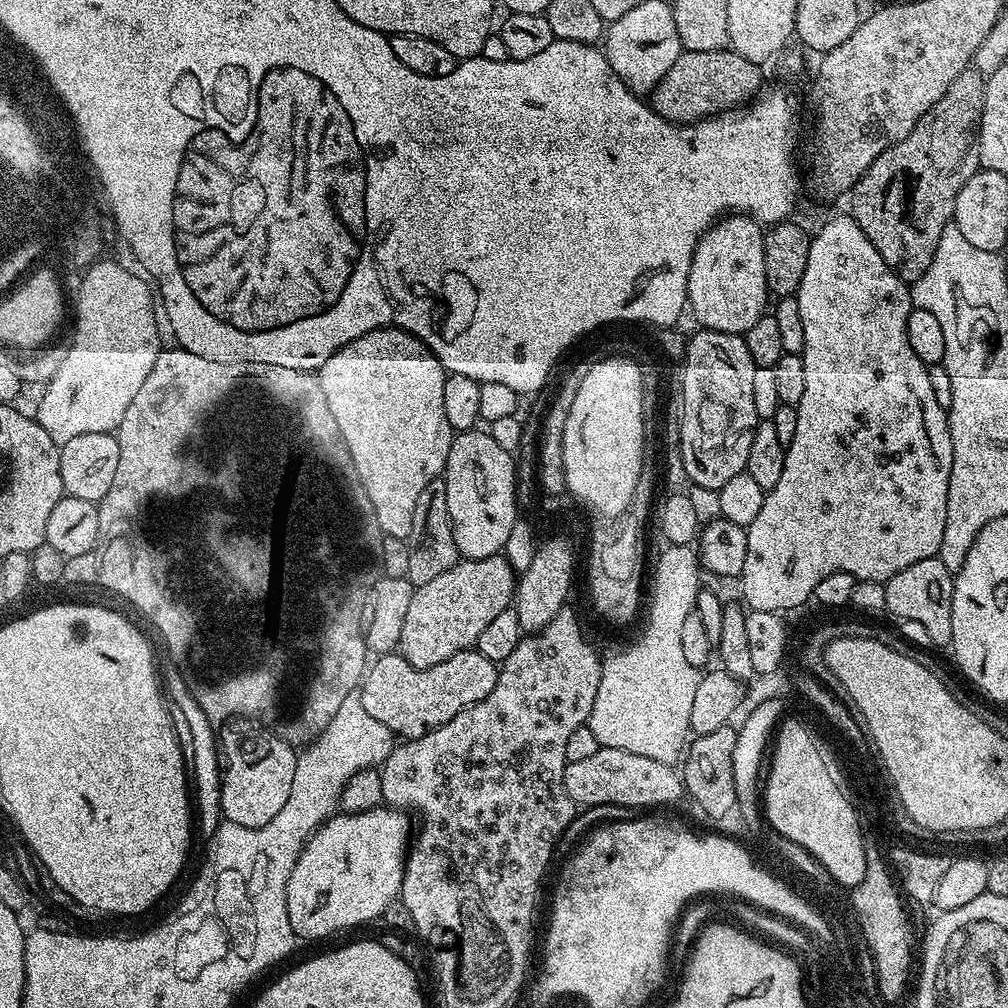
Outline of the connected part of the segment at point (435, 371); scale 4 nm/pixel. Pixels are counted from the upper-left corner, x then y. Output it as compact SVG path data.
M375 328L368 332L362 338L351 340L346 346L342 346L318 370L318 379L322 388L322 394L326 396L326 406L330 406L330 414L334 422L338 422L338 430L344 439L346 450L352 459L354 470L360 479L360 485L364 488L364 493L368 495L374 514L376 515L376 524L385 537L393 540L407 541L412 534L412 523L414 522L414 506L418 503L418 498L422 495L422 490L430 486L430 482L437 479L443 473L446 466L446 458L450 454L452 437L454 430L450 422L446 422L446 409L442 407L442 386L446 373L444 367L438 362L438 358L433 352L428 351L419 340L413 338L408 332L400 328Z

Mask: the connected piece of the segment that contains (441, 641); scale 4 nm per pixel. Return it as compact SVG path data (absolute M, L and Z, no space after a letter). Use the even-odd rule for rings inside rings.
M497 554L481 560L461 559L446 574L438 574L408 596L398 652L410 666L432 668L473 647L486 625L502 610L513 607L518 576L504 558Z

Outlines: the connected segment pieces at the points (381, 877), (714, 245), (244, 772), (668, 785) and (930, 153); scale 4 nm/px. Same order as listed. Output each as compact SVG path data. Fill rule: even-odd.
M391 806L333 814L309 836L294 862L294 870L290 870L290 882L286 886L286 910L296 937L301 941L320 940L343 928L356 928L375 916L383 917L386 906L399 897L402 886L406 853L410 848L407 818L401 809Z
M728 214L716 221L707 232L701 236L696 249L694 250L694 258L690 262L690 278L688 279L688 303L687 307L690 312L696 315L696 320L701 329L709 328L715 332L739 332L743 334L746 330L750 330L750 326L754 326L754 322L758 322L758 318L765 315L766 308L764 303L770 300L770 293L766 286L766 266L764 265L764 233L765 229L761 227L757 221L753 220L747 214Z
M236 722L225 727L219 733L218 744L222 749L222 779L220 781L220 811L224 820L238 822L238 826L266 826L270 818L278 815L278 810L286 806L286 798L290 798L290 786L294 786L294 770L296 769L297 749L287 744L283 738L276 736L263 726L249 726L244 722Z
M603 746L591 758L568 762L564 767L564 785L566 794L577 806L589 804L592 808L599 804L626 806L629 810L652 808L655 804L672 804L682 796L682 776L673 765L642 758L642 754L630 754L630 750Z
M969 66L964 69L954 82L918 118L914 130L902 138L894 146L887 148L858 178L858 182L850 189L852 196L852 208L850 215L858 226L862 226L862 234L874 242L878 254L900 275L906 282L913 282L926 273L931 264L931 258L938 247L938 240L942 236L943 228L946 227L956 214L956 199L958 190L970 182L970 178L980 167L980 155L974 146L978 140L980 115L982 114L982 102L984 101L985 77Z

